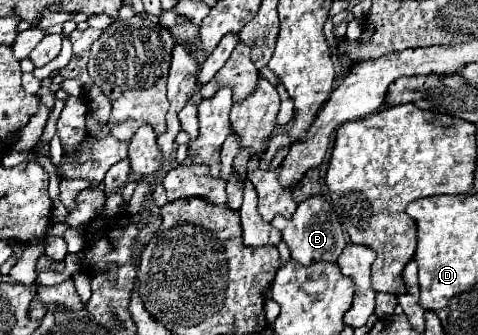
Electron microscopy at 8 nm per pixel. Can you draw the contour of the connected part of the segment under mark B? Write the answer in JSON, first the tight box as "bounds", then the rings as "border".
{"bounds":[271,195,347,265],"border":[[[311,195],[309,199],[305,199],[297,205],[297,211],[291,215],[291,219],[275,217],[271,221],[281,231],[283,241],[287,243],[291,257],[297,263],[309,265],[311,261],[331,261],[331,263],[337,261],[347,237],[343,233],[343,227],[339,223],[337,215],[327,215],[329,209],[331,209],[331,205],[321,195]]]}

